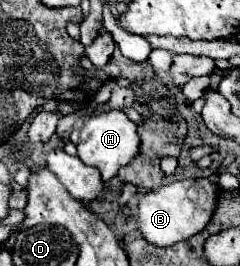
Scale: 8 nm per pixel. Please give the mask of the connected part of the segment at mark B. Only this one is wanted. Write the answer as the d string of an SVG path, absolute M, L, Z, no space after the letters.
M190 178L164 184L142 196L138 204L138 230L142 236L156 246L174 246L176 242L196 236L214 214L218 200L218 186L210 178Z

